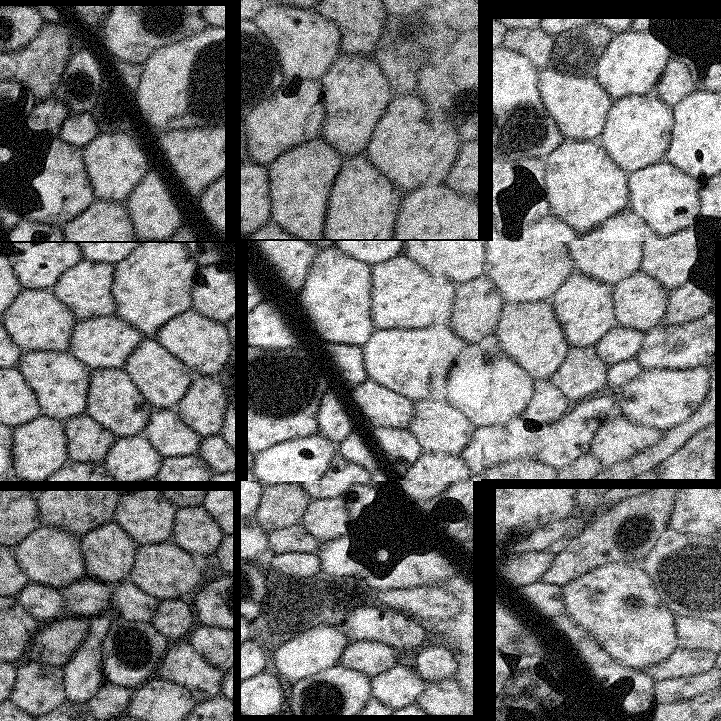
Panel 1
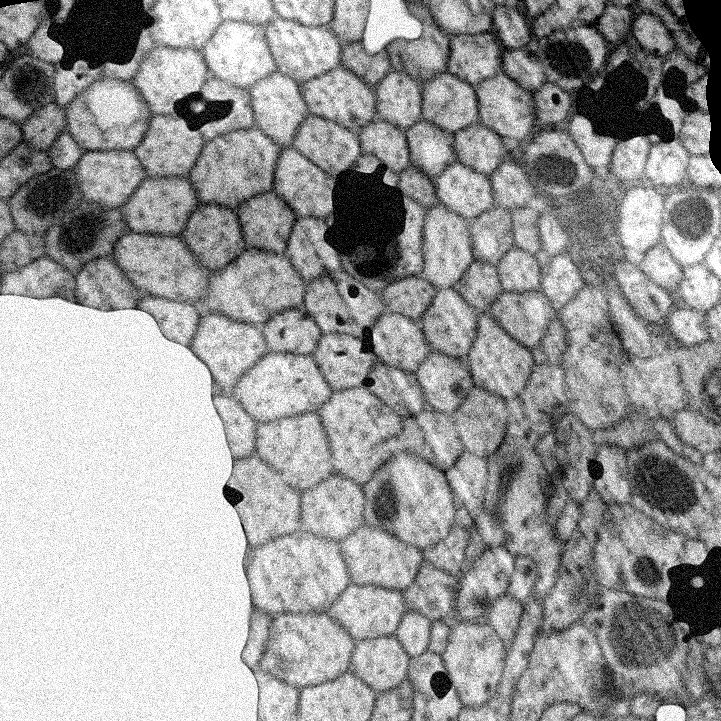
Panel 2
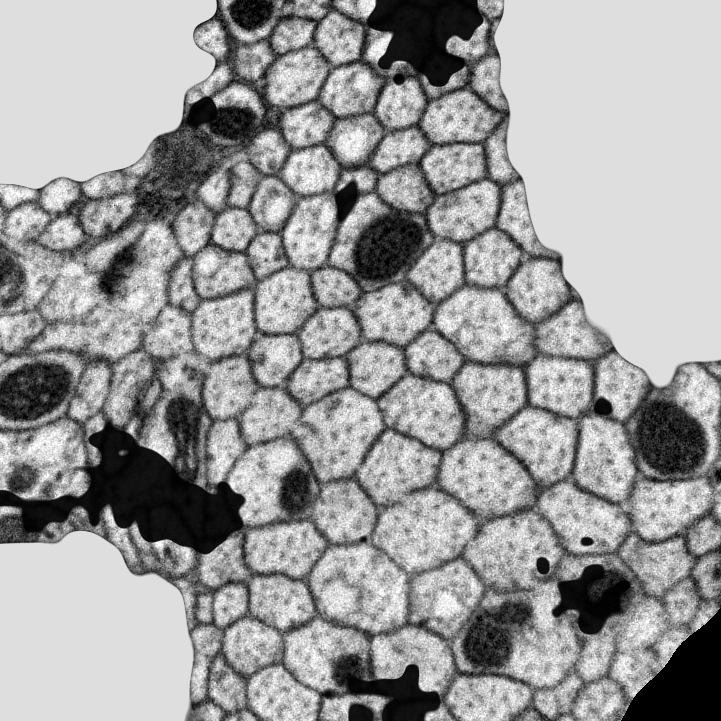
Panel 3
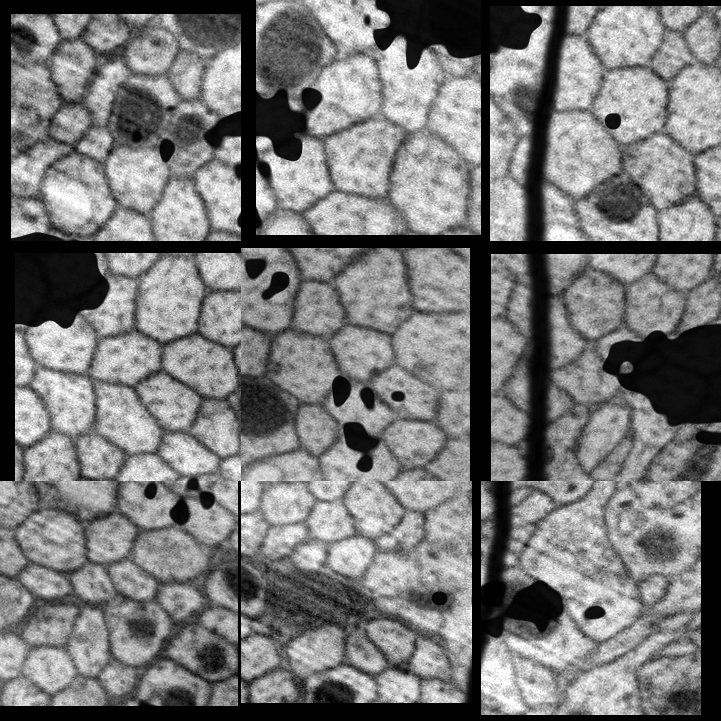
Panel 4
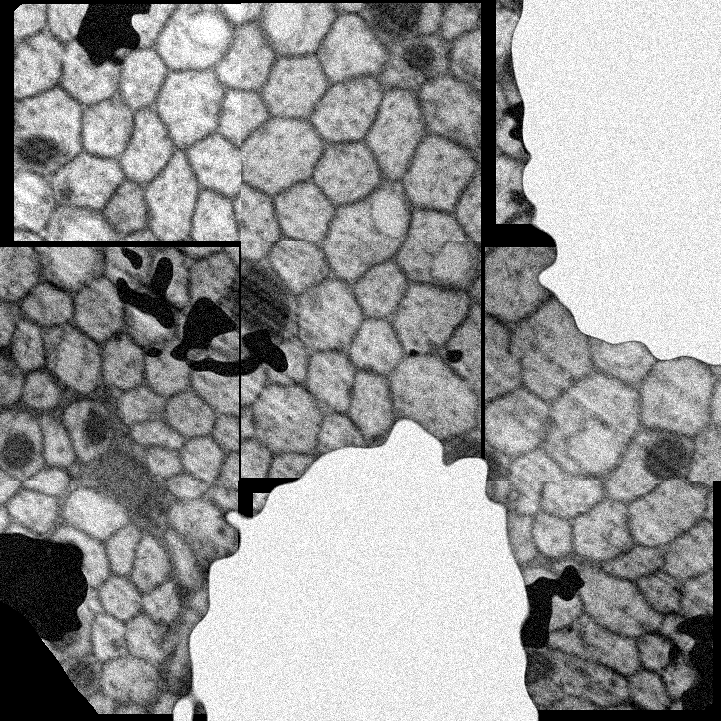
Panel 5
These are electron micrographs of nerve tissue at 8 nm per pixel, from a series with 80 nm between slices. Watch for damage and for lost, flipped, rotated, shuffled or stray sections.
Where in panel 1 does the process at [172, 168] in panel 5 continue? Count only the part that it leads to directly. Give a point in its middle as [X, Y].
[112, 401]

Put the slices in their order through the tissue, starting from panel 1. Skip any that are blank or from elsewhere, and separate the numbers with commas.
1, 2, 3, 4, 5

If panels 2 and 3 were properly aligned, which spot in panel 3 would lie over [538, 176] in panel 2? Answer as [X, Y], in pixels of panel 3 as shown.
[244, 131]

